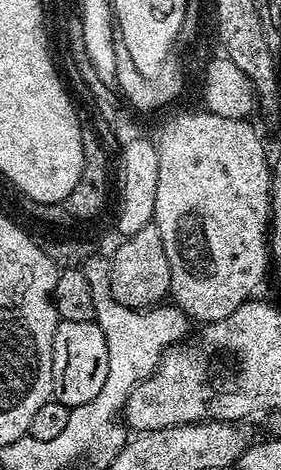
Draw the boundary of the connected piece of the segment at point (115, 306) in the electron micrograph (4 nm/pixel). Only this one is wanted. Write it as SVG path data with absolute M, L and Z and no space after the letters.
M108 257L88 258L83 269L87 276L87 284L91 284L91 296L95 296L95 312L97 313L95 321L99 324L99 328L103 328L103 336L107 340L107 364L109 365L107 380L103 380L103 388L99 392L99 396L95 396L97 410L105 410L105 406L113 406L113 402L117 402L117 398L121 398L121 394L130 394L148 374L156 370L158 362L161 361L161 353L167 347L173 345L174 342L180 342L190 337L191 319L179 307L172 304L158 304L144 310L133 310L130 306L124 306L115 298L109 287L111 262Z

